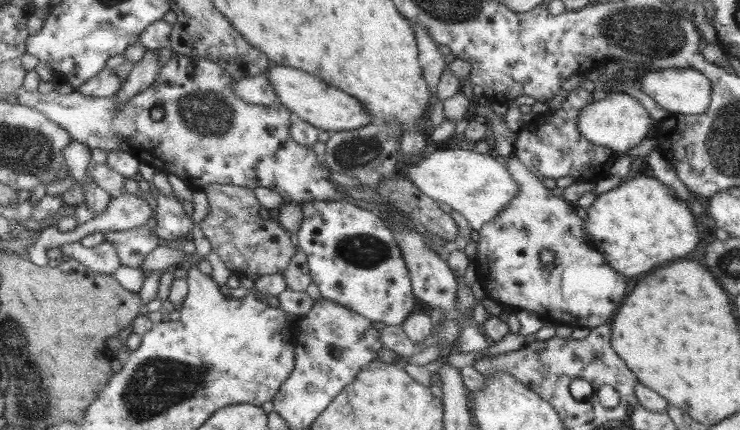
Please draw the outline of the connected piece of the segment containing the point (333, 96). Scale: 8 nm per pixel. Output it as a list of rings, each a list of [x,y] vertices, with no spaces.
[[[273,61],[267,75],[284,106],[290,108],[295,116],[301,117],[318,128],[326,131],[351,131],[374,122],[374,116],[358,98],[354,98],[352,94],[340,90],[337,86],[332,86],[318,75],[310,74],[310,71],[280,65]]]

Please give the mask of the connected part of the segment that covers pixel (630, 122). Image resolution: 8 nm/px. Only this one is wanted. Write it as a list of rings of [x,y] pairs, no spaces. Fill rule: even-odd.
[[[609,92],[606,98],[590,102],[580,112],[580,118],[578,118],[578,131],[586,139],[622,154],[628,152],[634,146],[638,146],[647,135],[653,135],[656,126],[658,126],[658,122],[650,117],[650,114],[638,99],[623,92]]]

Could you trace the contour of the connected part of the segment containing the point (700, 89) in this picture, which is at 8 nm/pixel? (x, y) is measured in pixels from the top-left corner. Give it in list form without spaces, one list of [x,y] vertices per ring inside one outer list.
[[[670,67],[642,76],[639,88],[670,114],[694,115],[706,112],[712,81],[696,69]]]

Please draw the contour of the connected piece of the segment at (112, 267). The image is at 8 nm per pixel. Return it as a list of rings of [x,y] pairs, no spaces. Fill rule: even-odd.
[[[105,241],[94,248],[86,248],[82,242],[62,244],[61,250],[68,258],[74,258],[101,274],[115,275],[123,266],[115,244]]]

